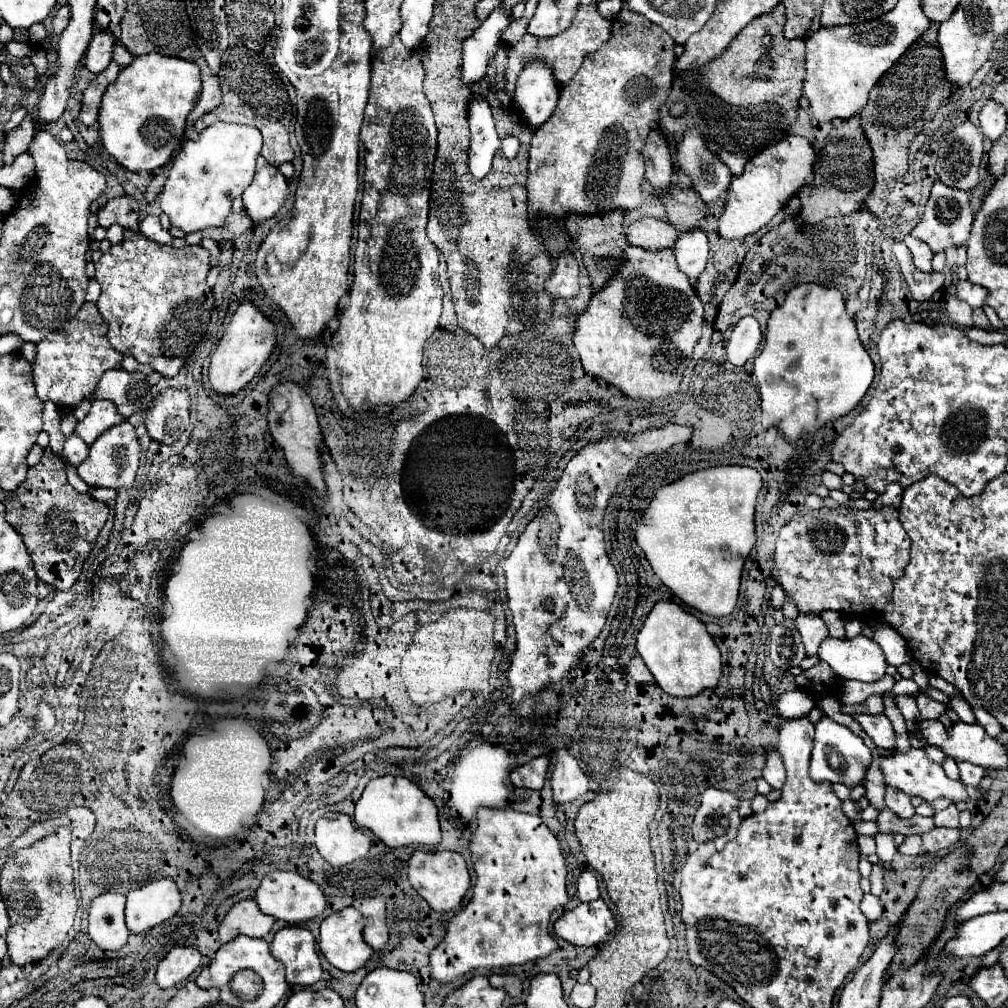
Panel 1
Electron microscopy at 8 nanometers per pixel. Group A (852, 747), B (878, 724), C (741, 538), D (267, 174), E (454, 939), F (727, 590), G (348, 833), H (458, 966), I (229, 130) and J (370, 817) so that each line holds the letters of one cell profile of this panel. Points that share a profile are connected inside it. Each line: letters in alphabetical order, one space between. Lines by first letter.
A
B
C F
D
E H
G
I
J

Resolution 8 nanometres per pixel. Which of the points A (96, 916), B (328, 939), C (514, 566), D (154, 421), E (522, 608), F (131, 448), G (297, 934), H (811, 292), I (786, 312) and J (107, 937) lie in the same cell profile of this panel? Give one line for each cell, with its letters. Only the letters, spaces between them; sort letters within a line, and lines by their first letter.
A J
B
C E
D
F
G
H I

